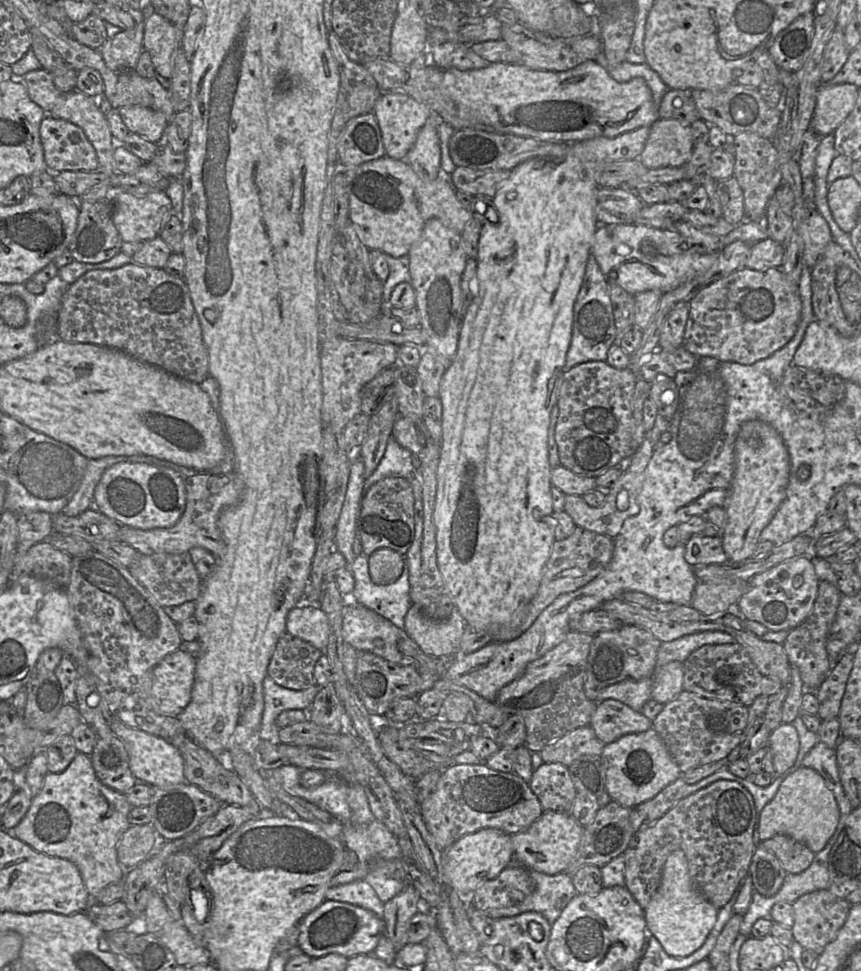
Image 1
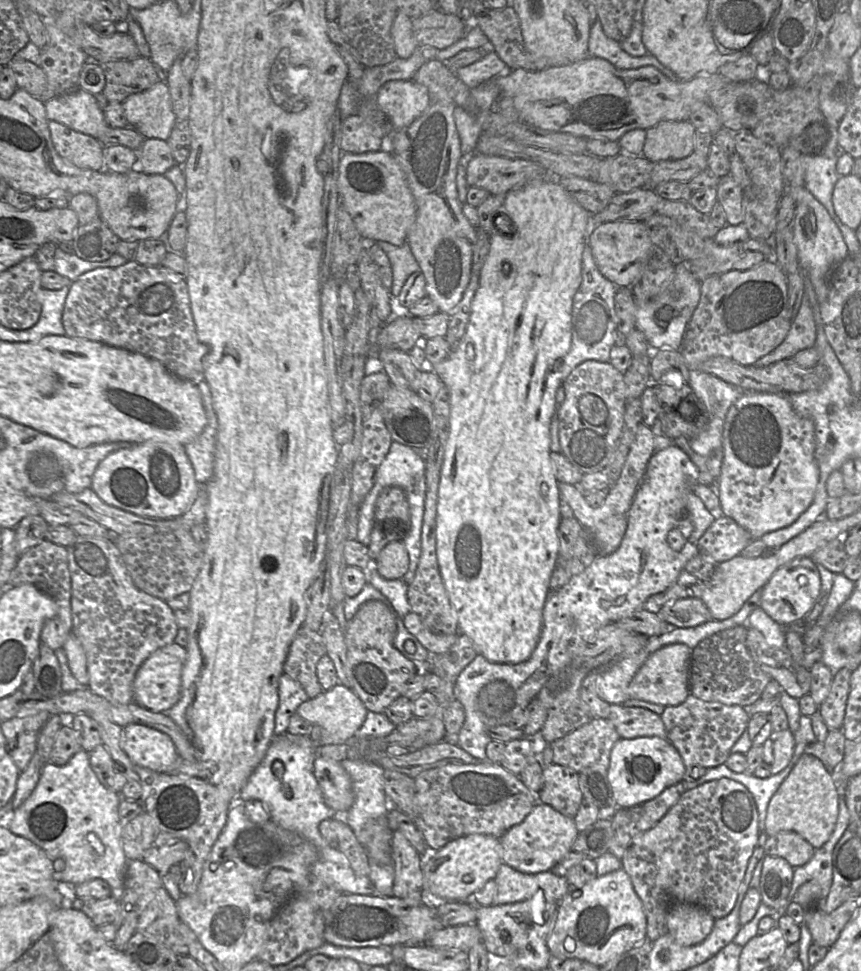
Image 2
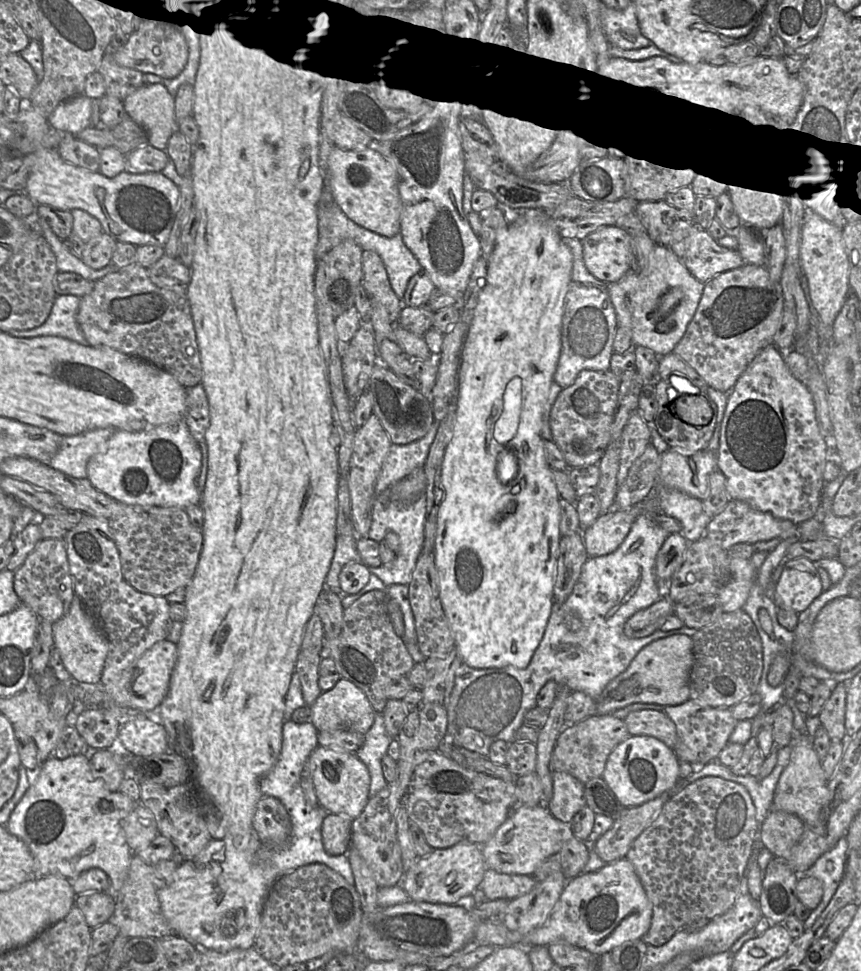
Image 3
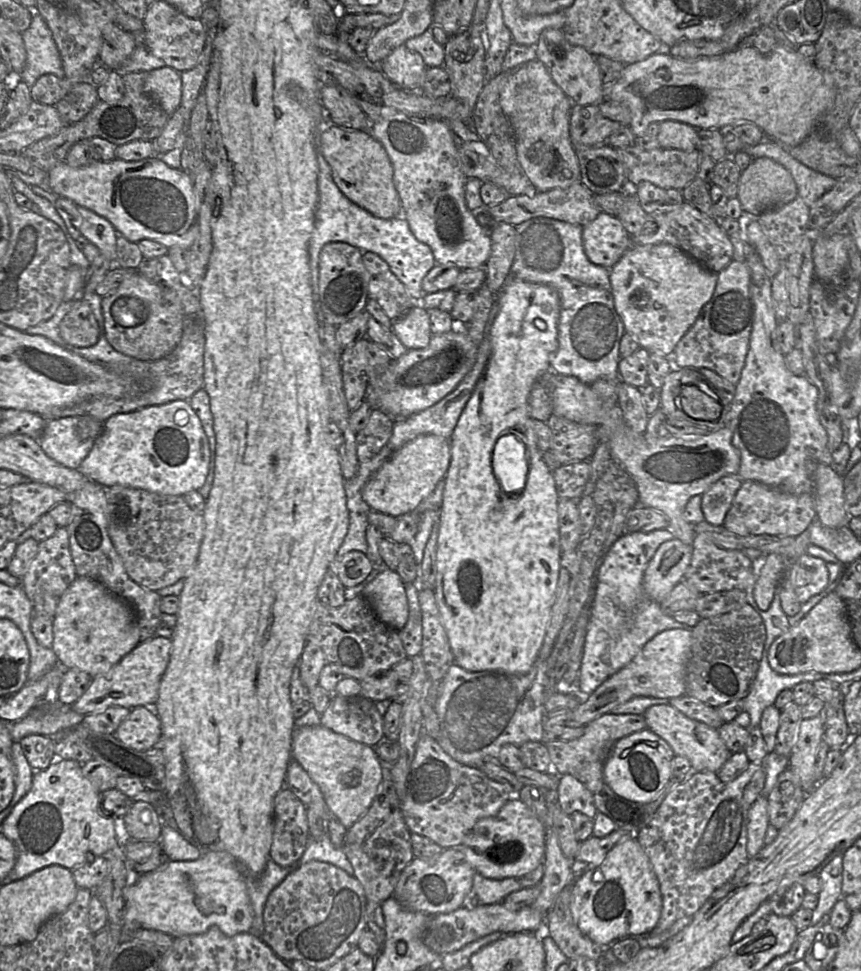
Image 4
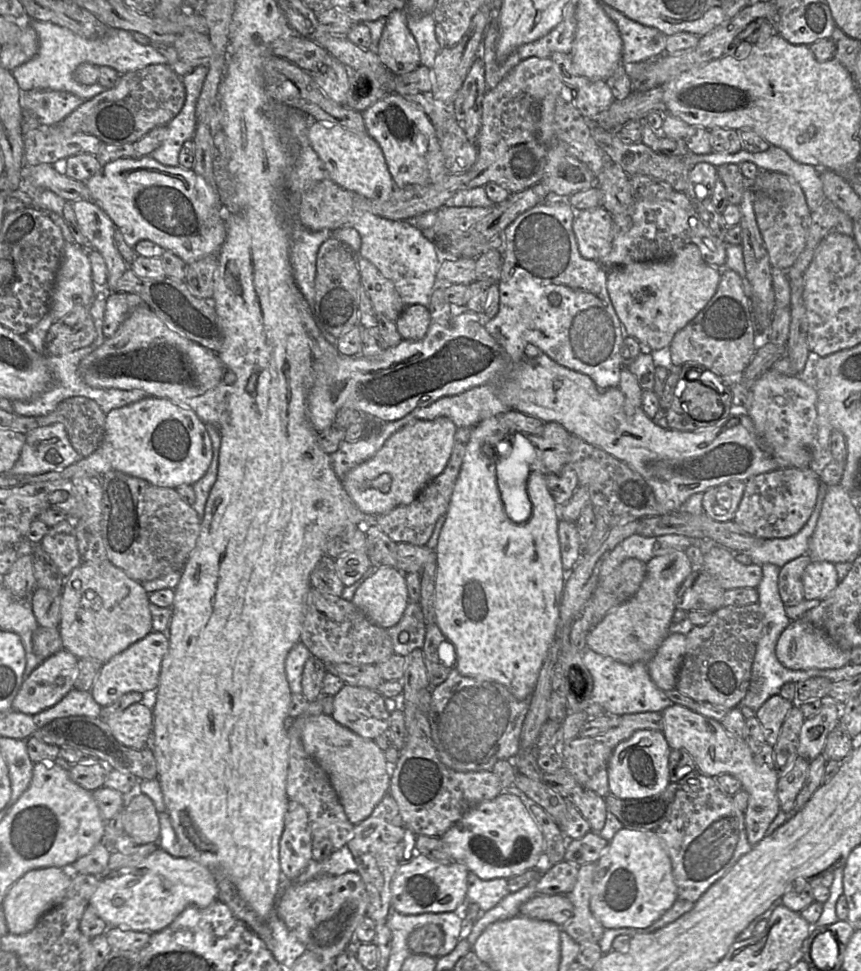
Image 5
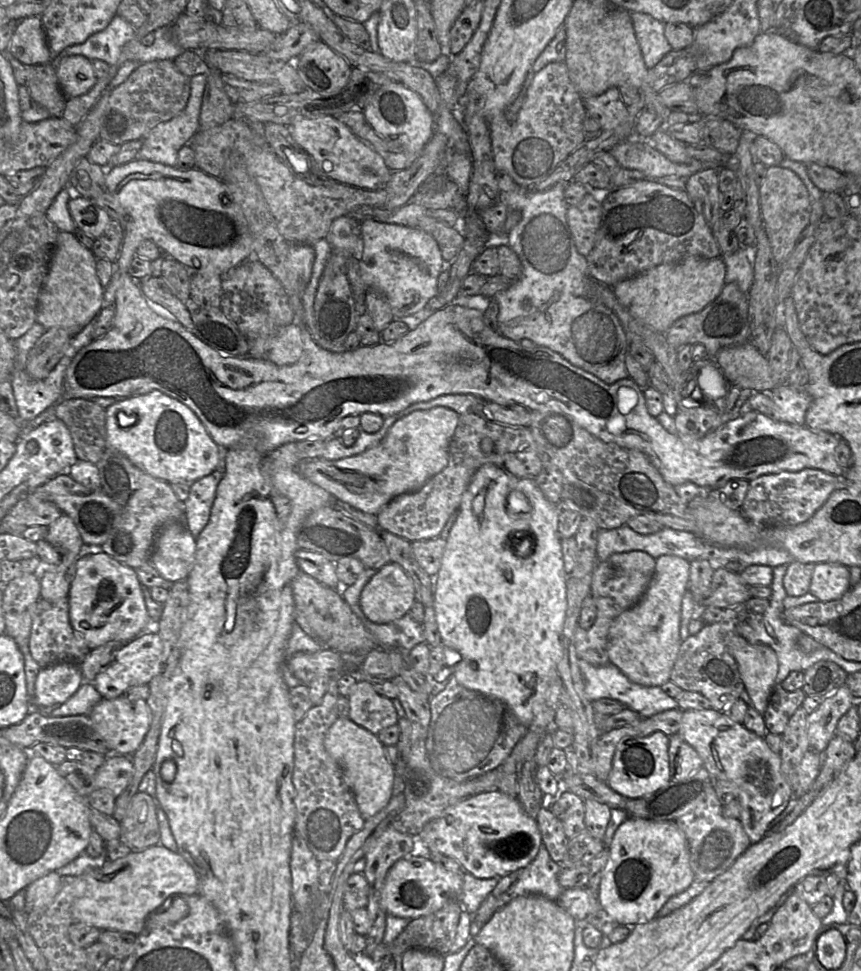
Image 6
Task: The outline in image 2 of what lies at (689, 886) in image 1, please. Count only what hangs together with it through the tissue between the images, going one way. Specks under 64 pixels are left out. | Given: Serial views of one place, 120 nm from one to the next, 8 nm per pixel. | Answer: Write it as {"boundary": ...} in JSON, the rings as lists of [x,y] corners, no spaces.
{"boundary":[[[673,903],[667,913],[667,928],[680,946],[701,943],[712,931],[715,918],[702,906]]]}

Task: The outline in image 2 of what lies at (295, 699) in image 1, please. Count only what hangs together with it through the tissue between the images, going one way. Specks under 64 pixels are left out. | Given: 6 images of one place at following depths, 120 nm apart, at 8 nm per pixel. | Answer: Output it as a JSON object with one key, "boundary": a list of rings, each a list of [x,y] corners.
{"boundary":[[[287,674],[279,679],[279,706],[275,715],[275,736],[288,732],[291,717],[310,698],[299,682]]]}

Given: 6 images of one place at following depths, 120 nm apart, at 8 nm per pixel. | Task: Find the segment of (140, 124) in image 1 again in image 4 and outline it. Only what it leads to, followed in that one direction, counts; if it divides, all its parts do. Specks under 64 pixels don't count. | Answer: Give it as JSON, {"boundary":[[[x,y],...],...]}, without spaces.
{"boundary":[[[164,66],[148,73],[144,91],[171,116],[180,106],[182,99],[181,72]]]}

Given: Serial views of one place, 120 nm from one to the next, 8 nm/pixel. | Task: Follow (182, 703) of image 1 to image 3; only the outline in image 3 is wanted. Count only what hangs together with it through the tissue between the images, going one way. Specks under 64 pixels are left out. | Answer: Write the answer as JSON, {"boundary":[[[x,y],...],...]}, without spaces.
{"boundary":[[[161,640],[146,650],[134,663],[126,668],[114,685],[104,687],[113,701],[133,711],[150,713],[157,711],[164,700],[171,674],[177,660],[177,646],[168,640]]]}

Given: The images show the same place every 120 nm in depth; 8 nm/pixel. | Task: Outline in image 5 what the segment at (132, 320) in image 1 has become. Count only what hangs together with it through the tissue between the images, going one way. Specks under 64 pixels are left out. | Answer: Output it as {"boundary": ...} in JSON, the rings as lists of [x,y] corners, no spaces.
{"boundary":[[[110,292],[106,299],[102,328],[105,338],[112,337],[130,313],[141,305],[144,303],[136,294]]]}

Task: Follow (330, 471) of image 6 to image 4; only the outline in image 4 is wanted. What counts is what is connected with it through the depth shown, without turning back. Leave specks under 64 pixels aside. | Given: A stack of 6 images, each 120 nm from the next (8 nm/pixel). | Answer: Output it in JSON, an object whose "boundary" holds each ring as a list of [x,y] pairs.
{"boundary":[[[436,435],[418,436],[414,440],[402,446],[400,449],[394,452],[387,460],[384,461],[381,467],[370,477],[370,479],[366,482],[365,486],[363,487],[362,498],[366,502],[366,504],[370,507],[370,509],[382,514],[386,514],[397,518],[406,513],[409,513],[413,511],[421,503],[421,501],[423,501],[426,497],[430,495],[430,493],[433,491],[433,489],[440,480],[443,480],[445,478],[445,475],[450,465],[450,460],[451,460],[451,444],[449,439]]]}

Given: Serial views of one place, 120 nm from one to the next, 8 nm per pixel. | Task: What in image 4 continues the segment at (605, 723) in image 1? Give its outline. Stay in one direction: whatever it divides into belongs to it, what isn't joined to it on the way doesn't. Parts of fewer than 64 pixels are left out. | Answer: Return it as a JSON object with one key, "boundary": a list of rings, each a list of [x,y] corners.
{"boundary":[[[670,704],[652,706],[643,716],[647,729],[665,740],[676,756],[687,758],[696,772],[717,772],[732,755],[717,729],[688,718]]]}

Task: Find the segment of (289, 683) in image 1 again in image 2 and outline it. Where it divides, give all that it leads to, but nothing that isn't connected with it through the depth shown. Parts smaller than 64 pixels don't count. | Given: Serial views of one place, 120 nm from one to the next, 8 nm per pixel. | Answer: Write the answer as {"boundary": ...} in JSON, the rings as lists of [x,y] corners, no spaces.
{"boundary":[[[301,627],[290,645],[284,674],[299,682],[310,699],[324,692],[317,676],[317,664],[324,655],[327,650],[320,632]]]}

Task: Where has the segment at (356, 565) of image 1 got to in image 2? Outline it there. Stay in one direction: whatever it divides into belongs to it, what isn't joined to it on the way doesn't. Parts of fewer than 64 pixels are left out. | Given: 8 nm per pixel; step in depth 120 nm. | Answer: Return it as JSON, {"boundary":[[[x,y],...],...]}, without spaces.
{"boundary":[[[374,561],[366,569],[362,569],[366,576],[366,583],[371,583],[389,601],[393,612],[404,618],[411,612],[408,600],[409,585],[403,579],[386,580],[378,572]]]}

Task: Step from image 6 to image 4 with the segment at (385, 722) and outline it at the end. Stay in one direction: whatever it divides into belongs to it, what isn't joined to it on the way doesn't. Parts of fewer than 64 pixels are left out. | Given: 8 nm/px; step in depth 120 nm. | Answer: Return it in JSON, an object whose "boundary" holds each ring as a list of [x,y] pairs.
{"boundary":[[[332,695],[326,710],[320,716],[320,724],[368,746],[375,746],[384,738],[383,716],[376,703],[362,695]]]}

